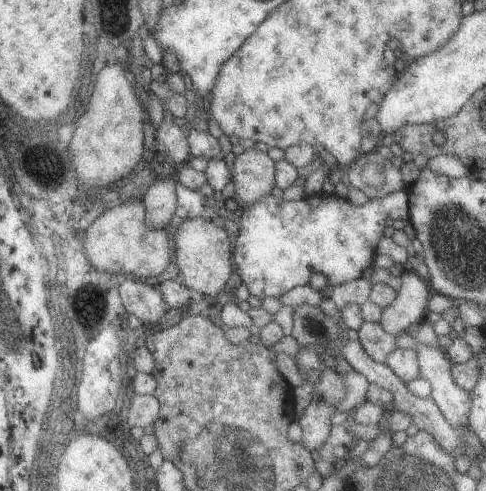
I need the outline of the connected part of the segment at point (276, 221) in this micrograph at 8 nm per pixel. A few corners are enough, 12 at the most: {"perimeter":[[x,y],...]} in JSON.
{"perimeter":[[404,190],[354,206],[265,195],[237,220],[232,264],[279,298],[319,272],[332,289],[372,264]]}

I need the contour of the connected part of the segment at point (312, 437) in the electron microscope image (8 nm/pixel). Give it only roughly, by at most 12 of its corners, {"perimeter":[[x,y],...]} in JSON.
{"perimeter":[[312,398],[298,420],[309,452],[329,435],[334,407]]}

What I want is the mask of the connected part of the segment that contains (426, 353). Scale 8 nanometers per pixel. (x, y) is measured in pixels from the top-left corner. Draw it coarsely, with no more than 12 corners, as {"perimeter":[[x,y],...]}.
{"perimeter":[[440,348],[416,349],[418,378],[452,427],[468,430],[469,394]]}

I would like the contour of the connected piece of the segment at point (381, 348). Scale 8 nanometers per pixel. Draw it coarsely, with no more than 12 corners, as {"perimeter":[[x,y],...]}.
{"perimeter":[[364,321],[356,342],[375,363],[397,348],[378,322]]}

